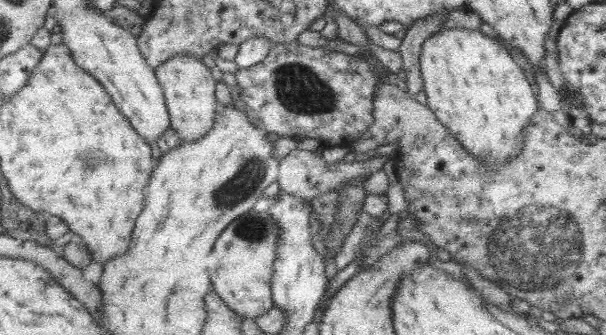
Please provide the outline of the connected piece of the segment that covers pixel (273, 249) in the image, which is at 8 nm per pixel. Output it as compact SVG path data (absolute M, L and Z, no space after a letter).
M252 209L247 215L236 219L219 238L212 258L216 266L213 270L214 288L236 312L260 318L275 306L273 278L276 272L276 259L279 258L281 226L270 210L256 212Z

